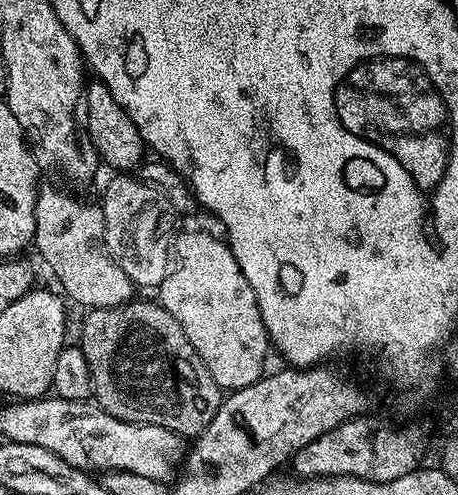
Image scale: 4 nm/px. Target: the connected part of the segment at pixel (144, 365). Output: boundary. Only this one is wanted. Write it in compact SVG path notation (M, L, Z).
M136 297L115 308L88 310L84 315L87 316L83 319L77 345L85 353L85 361L89 361L94 402L104 411L121 421L161 425L176 431L180 437L199 436L213 421L213 417L217 417L217 409L223 404L225 392L217 385L217 381L213 381L209 369L193 345L189 345L185 329L177 325L177 321L164 309L162 303L150 303L147 299Z

